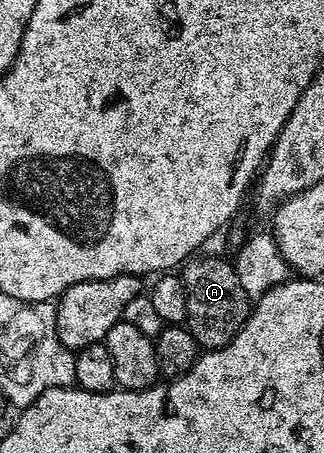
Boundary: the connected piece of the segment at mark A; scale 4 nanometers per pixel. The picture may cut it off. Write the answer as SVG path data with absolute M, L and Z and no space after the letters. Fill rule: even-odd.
M200 256L184 262L179 273L187 291L184 324L202 350L222 349L223 346L230 345L237 332L244 327L251 312L251 299L243 291L243 283L239 283L239 275L232 260Z

